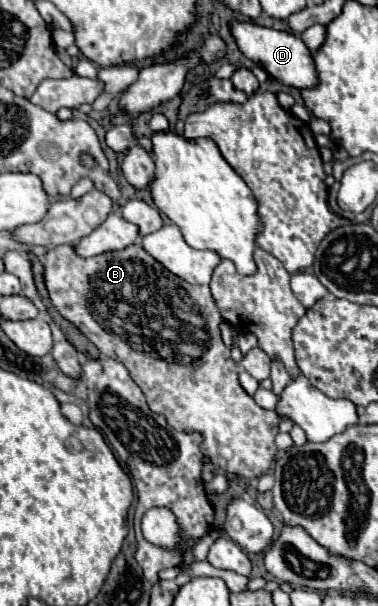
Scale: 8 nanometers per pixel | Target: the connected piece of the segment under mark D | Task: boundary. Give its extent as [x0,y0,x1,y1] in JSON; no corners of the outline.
[229,20,317,88]

